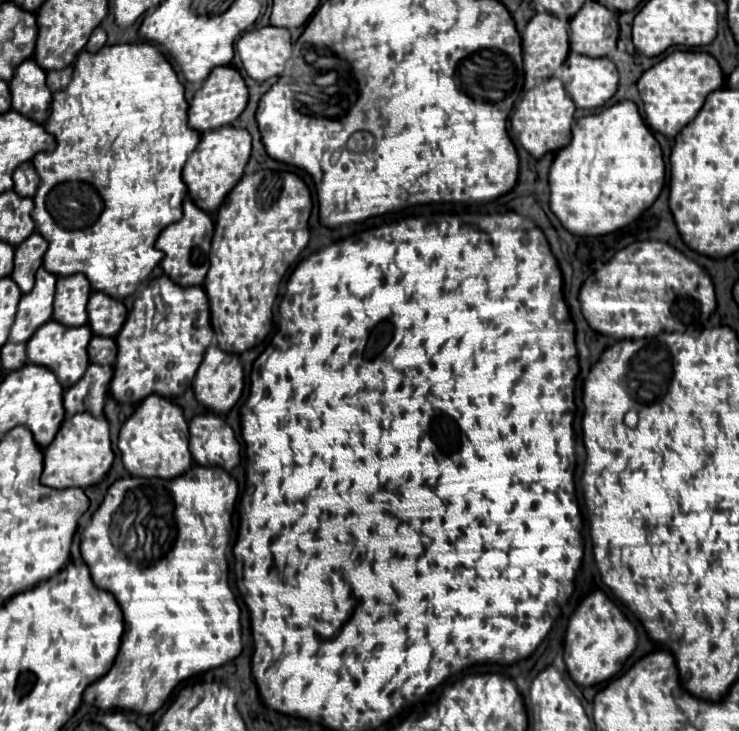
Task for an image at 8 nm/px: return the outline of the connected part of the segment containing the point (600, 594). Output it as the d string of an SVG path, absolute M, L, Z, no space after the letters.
M593 590L587 598L583 598L579 608L571 616L567 628L567 654L565 654L567 668L577 684L591 686L611 678L619 670L619 664L627 656L631 656L635 648L637 648L635 626L607 598L603 590Z

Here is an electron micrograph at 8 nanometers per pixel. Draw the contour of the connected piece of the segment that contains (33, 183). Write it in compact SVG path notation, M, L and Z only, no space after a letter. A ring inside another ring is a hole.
M25 162L21 164L15 174L13 174L13 182L15 182L15 192L21 194L21 196L29 196L33 198L35 192L37 192L37 186L39 186L39 178L37 178L37 170L31 162Z

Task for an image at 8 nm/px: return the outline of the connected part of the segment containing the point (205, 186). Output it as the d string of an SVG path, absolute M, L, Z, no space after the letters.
M225 126L217 130L209 130L201 136L199 146L191 152L185 168L183 180L187 184L191 200L205 212L213 214L221 206L227 192L239 182L245 172L245 166L251 158L251 134L243 128Z

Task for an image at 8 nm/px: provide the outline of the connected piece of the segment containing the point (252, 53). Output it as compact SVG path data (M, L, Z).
M277 26L249 30L239 38L235 48L247 74L253 80L265 82L283 72L291 56L291 32Z

